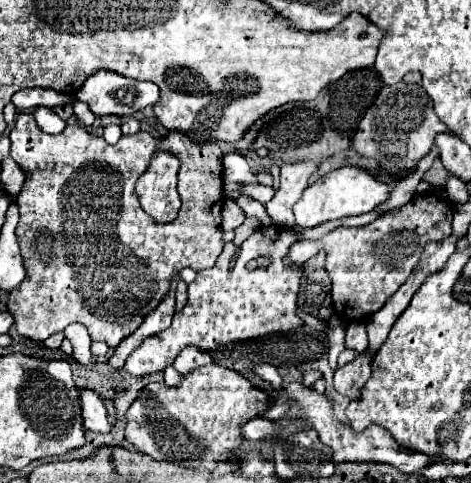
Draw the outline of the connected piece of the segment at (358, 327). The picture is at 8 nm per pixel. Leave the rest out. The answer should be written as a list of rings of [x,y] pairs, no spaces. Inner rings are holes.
[[[352,321],[346,329],[346,341],[344,341],[344,347],[346,349],[352,349],[352,351],[366,351],[368,347],[368,339],[366,339],[366,325],[362,321]]]

